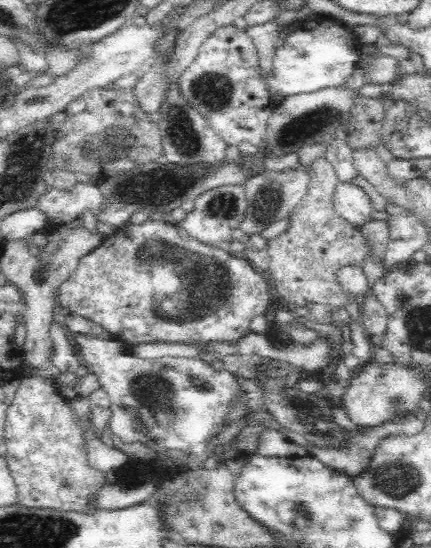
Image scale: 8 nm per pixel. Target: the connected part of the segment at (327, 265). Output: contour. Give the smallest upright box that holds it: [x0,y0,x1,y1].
[266,155,367,310]

